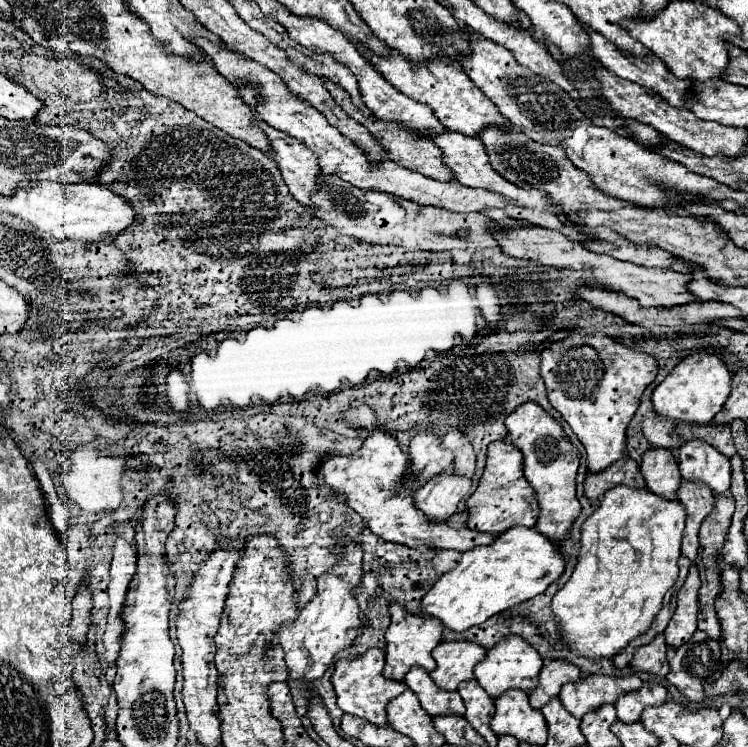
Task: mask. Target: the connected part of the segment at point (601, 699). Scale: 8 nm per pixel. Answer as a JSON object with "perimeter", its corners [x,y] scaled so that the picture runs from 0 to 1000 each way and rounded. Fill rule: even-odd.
{"perimeter":[[[786,905],[773,916],[759,916],[749,924],[749,940],[767,961],[781,961],[797,953],[807,942],[821,942],[829,932],[856,924],[858,910],[853,905],[816,908],[816,905]]]}

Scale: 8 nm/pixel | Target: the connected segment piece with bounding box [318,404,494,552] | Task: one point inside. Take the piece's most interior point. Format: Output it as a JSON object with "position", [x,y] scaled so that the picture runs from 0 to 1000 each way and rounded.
{"position":[492,644]}

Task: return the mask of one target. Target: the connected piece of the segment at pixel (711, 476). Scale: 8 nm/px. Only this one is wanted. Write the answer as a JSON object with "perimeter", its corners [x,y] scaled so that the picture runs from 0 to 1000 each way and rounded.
{"perimeter":[[[939,589],[909,597],[909,635],[914,643],[941,645],[957,664],[976,656],[976,616]]]}

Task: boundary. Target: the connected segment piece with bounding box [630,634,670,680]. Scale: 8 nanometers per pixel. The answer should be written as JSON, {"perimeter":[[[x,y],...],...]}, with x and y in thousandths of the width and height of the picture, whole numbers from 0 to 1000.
{"perimeter":[[[877,851],[869,865],[858,865],[850,870],[850,878],[842,886],[842,894],[848,900],[866,900],[874,908],[888,910],[896,900],[896,892],[890,886],[890,859],[888,851]]]}

